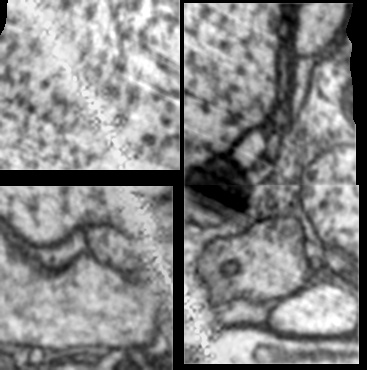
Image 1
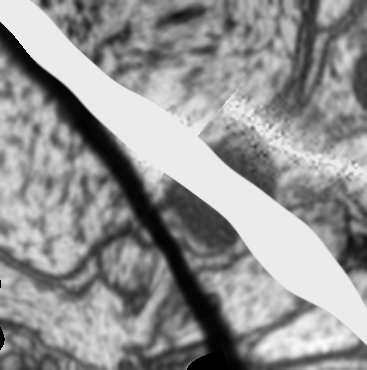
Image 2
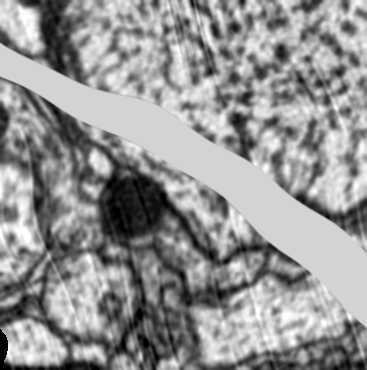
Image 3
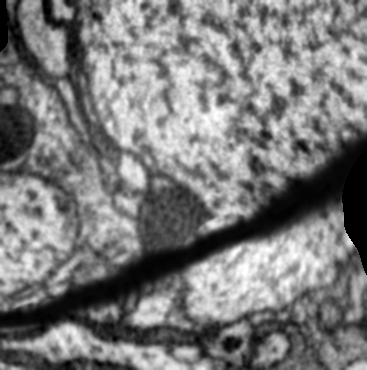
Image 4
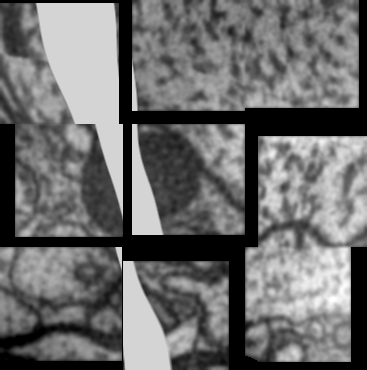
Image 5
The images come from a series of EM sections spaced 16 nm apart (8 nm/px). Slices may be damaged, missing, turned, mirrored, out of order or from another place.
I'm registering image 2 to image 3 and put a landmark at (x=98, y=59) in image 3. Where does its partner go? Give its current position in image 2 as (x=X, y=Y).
(x=286, y=41)

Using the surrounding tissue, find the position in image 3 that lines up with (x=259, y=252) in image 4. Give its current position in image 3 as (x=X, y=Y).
(x=261, y=303)

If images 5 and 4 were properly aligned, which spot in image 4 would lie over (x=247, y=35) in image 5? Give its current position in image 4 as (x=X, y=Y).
(x=244, y=71)

